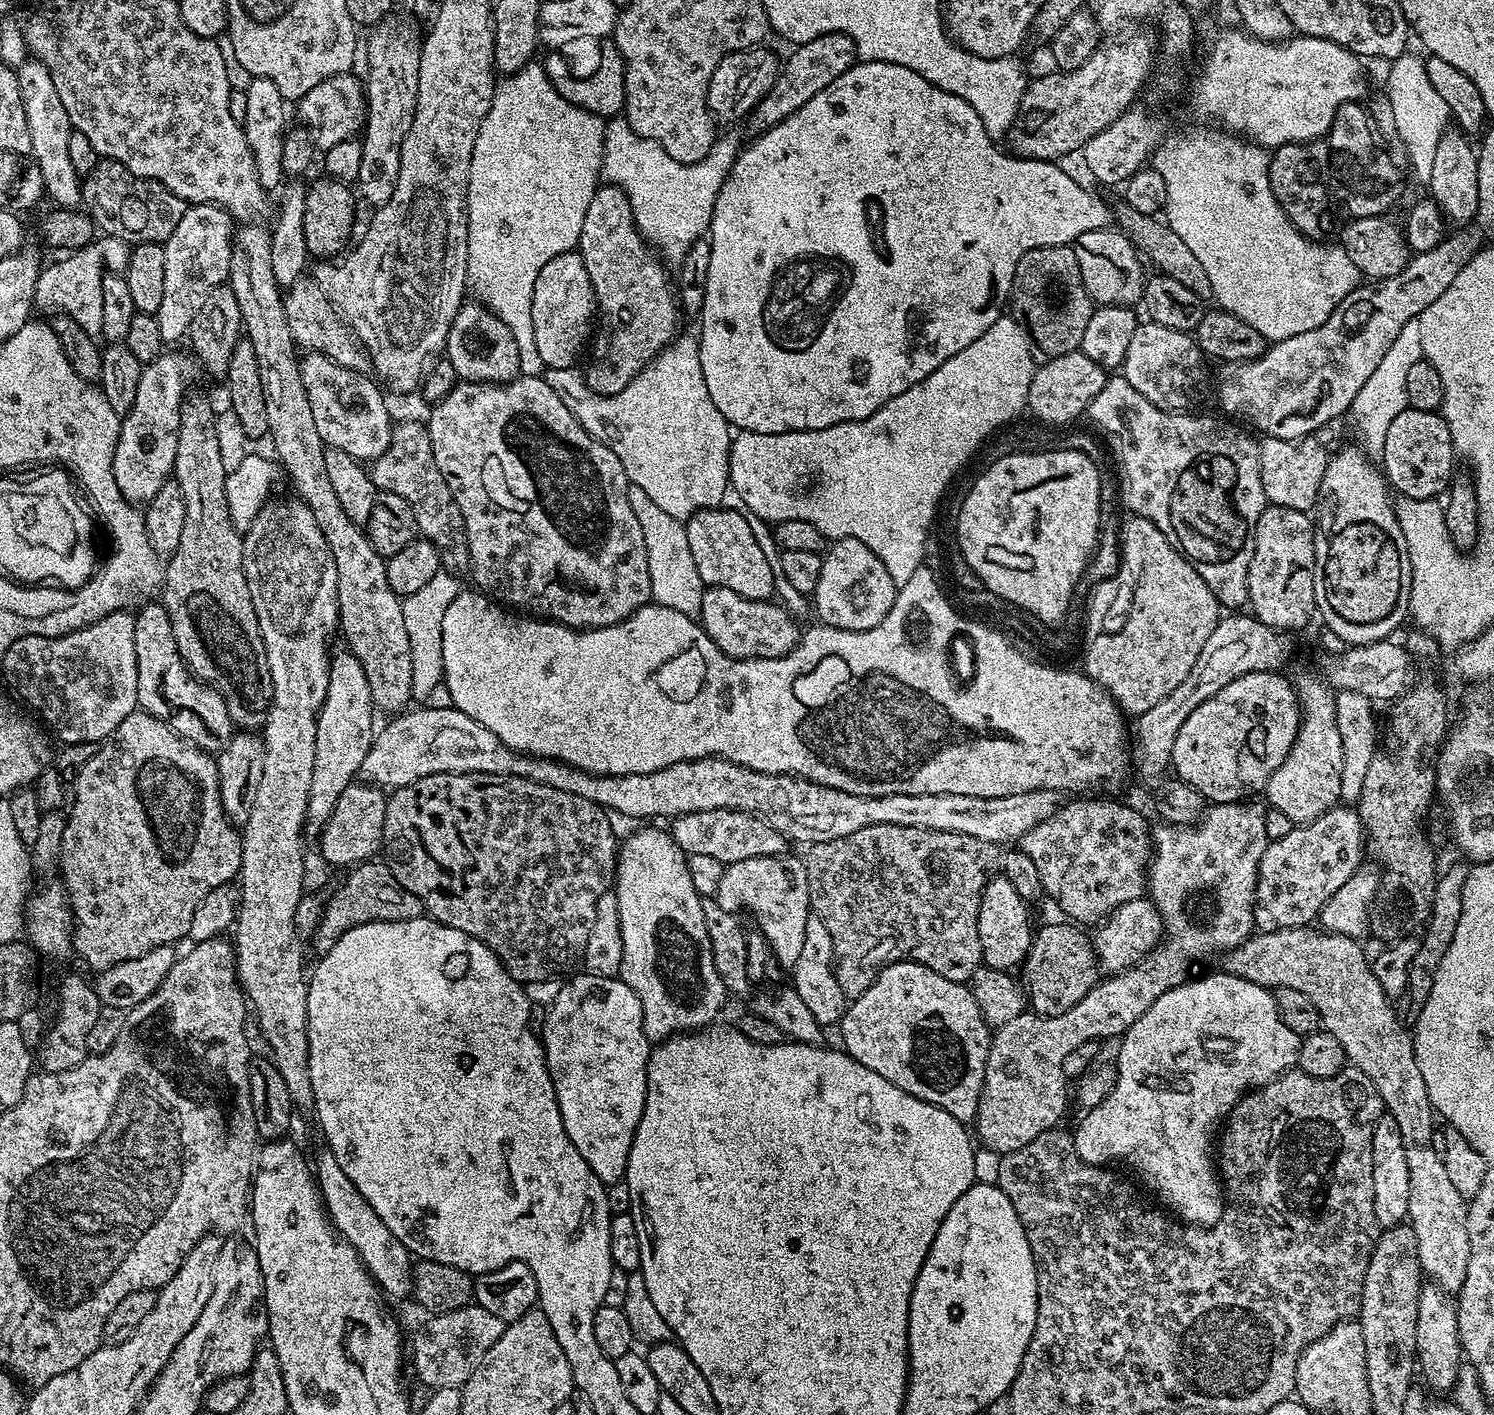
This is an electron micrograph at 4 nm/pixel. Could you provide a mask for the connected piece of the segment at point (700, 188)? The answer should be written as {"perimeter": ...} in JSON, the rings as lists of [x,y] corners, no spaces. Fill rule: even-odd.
{"perimeter":[[[623,115],[611,117],[604,125],[604,167],[602,176],[609,184],[616,184],[630,198],[630,206],[634,214],[634,222],[651,247],[658,250],[669,265],[679,265],[686,258],[686,250],[694,246],[694,242],[705,239],[706,233],[712,226],[714,202],[718,198],[718,190],[722,190],[722,182],[730,174],[733,162],[740,155],[742,141],[736,130],[728,130],[714,142],[710,154],[702,162],[687,164],[678,162],[658,146],[656,140],[642,138]]]}

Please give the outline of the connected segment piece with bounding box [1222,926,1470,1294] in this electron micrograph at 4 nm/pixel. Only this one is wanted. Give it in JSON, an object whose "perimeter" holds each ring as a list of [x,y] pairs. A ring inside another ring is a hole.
{"perimeter":[[[1316,926],[1273,932],[1257,931],[1231,952],[1223,953],[1222,968],[1233,976],[1241,976],[1269,990],[1289,988],[1306,994],[1306,998],[1310,998],[1310,1002],[1314,1002],[1318,1010],[1323,1031],[1334,1034],[1334,1038],[1342,1042],[1342,1050],[1348,1055],[1348,1064],[1362,1070],[1362,1074],[1366,1074],[1366,1078],[1374,1082],[1384,1103],[1385,1113],[1392,1116],[1394,1122],[1398,1122],[1398,1131],[1402,1133],[1406,1166],[1410,1170],[1410,1210],[1407,1223],[1414,1230],[1414,1238],[1418,1242],[1418,1258],[1423,1275],[1444,1292],[1456,1294],[1459,1293],[1462,1282],[1466,1282],[1466,1266],[1470,1263],[1470,1234],[1466,1230],[1468,1200],[1458,1194],[1456,1187],[1451,1184],[1450,1177],[1446,1174],[1443,1155],[1434,1150],[1438,1116],[1430,1102],[1422,1070],[1418,1070],[1412,1032],[1404,1029],[1403,1022],[1396,1017],[1396,1012],[1392,1009],[1393,1001],[1382,990],[1382,986],[1378,986],[1369,953],[1364,953],[1360,944],[1359,939],[1337,932],[1326,932]]]}

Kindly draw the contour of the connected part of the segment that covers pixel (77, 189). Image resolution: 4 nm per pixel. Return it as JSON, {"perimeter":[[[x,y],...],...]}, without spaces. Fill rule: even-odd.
{"perimeter":[[[35,58],[25,60],[21,68],[16,69],[18,86],[22,90],[22,106],[26,106],[26,122],[30,125],[30,156],[36,161],[38,170],[42,170],[42,182],[47,199],[57,208],[81,207],[81,181],[82,178],[70,166],[70,134],[73,132],[70,114],[66,114],[66,106],[62,106],[62,98],[58,98],[58,89],[54,87],[54,78],[50,78],[50,70]]]}

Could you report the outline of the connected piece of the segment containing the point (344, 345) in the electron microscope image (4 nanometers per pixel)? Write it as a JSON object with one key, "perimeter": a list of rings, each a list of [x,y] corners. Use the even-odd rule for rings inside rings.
{"perimeter":[[[301,278],[286,288],[283,293],[286,323],[290,325],[290,334],[294,334],[294,342],[301,349],[317,352],[338,366],[346,366],[355,372],[367,373],[370,368],[368,351],[360,345],[360,341],[352,333],[351,328],[344,323],[343,316],[326,298],[322,286],[311,278]]]}

